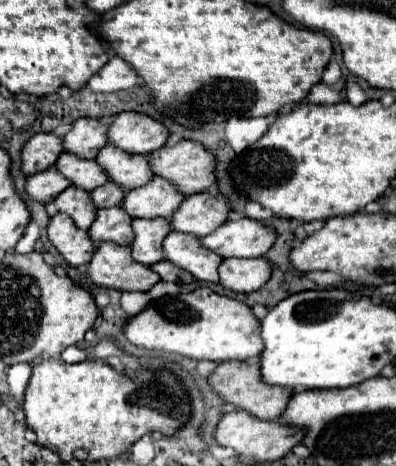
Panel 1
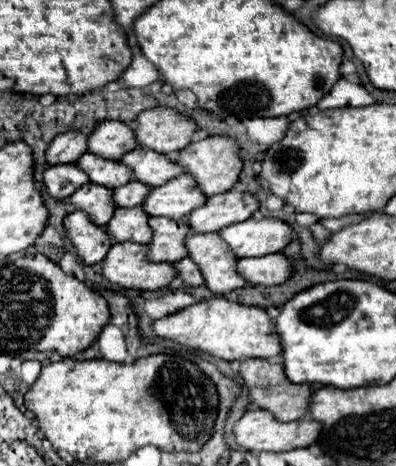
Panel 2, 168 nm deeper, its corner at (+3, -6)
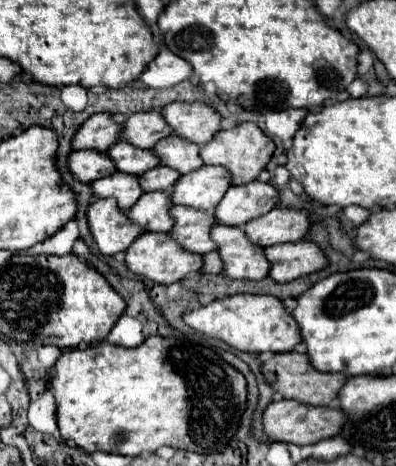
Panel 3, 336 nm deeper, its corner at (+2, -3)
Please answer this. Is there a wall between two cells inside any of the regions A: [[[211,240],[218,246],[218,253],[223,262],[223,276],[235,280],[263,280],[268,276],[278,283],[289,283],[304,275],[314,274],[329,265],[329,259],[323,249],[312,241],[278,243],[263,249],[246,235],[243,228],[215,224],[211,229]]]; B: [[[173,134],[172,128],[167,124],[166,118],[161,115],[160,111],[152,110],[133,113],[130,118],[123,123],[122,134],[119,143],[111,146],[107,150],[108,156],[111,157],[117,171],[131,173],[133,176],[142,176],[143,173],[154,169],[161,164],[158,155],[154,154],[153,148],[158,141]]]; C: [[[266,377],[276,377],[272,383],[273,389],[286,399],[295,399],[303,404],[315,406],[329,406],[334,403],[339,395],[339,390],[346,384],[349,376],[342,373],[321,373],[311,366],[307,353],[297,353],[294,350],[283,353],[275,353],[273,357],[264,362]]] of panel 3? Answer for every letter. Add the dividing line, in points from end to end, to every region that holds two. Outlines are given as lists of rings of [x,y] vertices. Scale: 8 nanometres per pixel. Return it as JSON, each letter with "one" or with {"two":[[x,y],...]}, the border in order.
{"A":{"two":[[264,249],[266,260],[270,264],[269,275]]},"B":{"two":[[120,139],[140,148],[152,149]]},"C":"one"}

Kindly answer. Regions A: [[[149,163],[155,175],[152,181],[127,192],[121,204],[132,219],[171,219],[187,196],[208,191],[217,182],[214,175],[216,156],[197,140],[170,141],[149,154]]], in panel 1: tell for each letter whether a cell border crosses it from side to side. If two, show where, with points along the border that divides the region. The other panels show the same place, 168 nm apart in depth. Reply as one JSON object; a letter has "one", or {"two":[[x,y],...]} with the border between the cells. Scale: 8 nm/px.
{"A":{"two":[[155,175],[165,177],[171,181],[186,196]]}}

